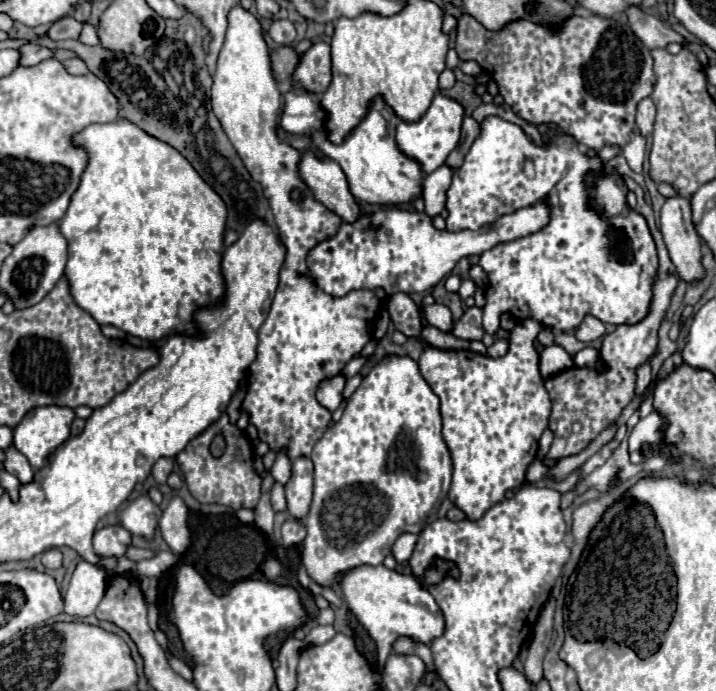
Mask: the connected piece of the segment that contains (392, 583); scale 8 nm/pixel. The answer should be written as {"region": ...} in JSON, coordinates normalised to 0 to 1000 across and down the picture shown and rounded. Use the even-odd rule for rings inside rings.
{"region":[[[609,808],[606,816],[592,825],[589,836],[584,836],[578,828],[564,831],[531,816],[494,822],[475,839],[475,854],[489,883],[525,929],[529,970],[535,968],[539,952],[547,946],[547,926],[553,926],[553,920],[575,920],[575,926],[581,926],[584,932],[601,935],[603,926],[609,926],[609,920],[620,915],[620,891],[615,891],[615,877],[598,854],[601,848],[615,845],[620,834],[642,834],[642,828],[637,828],[637,816],[631,816],[628,810]]]}

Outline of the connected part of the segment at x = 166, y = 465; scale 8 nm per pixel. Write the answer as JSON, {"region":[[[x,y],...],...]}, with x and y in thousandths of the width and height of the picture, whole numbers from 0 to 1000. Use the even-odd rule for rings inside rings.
{"region":[[[223,663],[223,666],[218,666],[218,671],[212,674],[215,695],[221,700],[229,700],[232,692],[235,692],[235,686],[240,683],[240,677],[243,677],[243,666],[240,663]]]}

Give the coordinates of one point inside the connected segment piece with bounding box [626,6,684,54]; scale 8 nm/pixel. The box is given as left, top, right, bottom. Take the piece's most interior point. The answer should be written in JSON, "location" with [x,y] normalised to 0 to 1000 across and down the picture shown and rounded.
{"location":[911,45]}

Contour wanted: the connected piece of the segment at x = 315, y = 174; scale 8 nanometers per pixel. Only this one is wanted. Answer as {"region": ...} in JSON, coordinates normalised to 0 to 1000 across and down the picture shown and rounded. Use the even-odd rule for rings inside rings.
{"region":[[[427,217],[419,232],[419,255],[436,272],[439,284],[478,318],[508,313],[503,292],[492,284],[478,243],[458,226],[441,226]]]}

